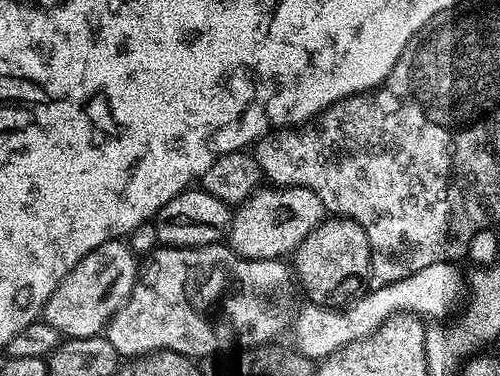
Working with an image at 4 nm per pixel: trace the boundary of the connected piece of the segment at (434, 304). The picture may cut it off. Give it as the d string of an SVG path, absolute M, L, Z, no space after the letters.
M441 262L440 264L428 264L428 268L420 268L420 272L416 272L412 276L408 276L404 280L396 280L392 284L384 284L383 286L374 286L371 294L366 294L363 298L358 298L346 311L329 310L331 307L326 304L306 304L306 307L298 314L298 319L293 319L292 330L294 326L295 338L292 339L293 345L299 354L303 354L305 358L311 360L321 360L327 358L329 354L335 354L340 348L344 348L348 344L352 344L356 340L360 340L364 336L368 336L376 328L380 328L380 324L384 324L384 320L388 320L393 314L417 314L426 320L442 320L446 313L453 308L458 302L458 297L464 294L464 274L458 271L459 267L452 262Z

